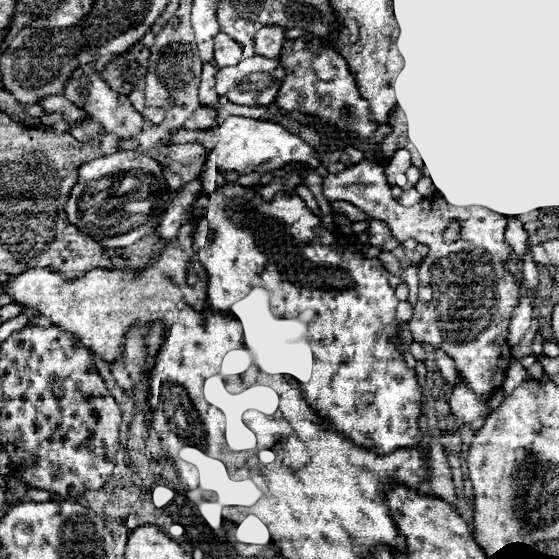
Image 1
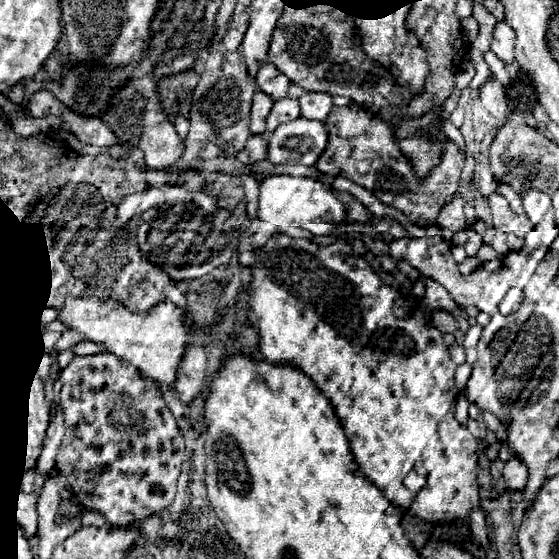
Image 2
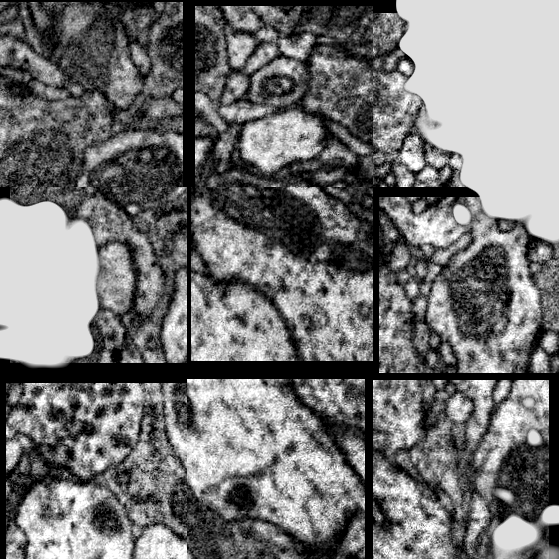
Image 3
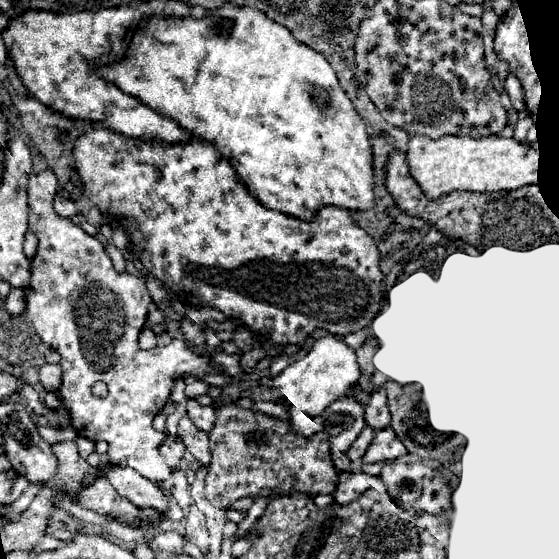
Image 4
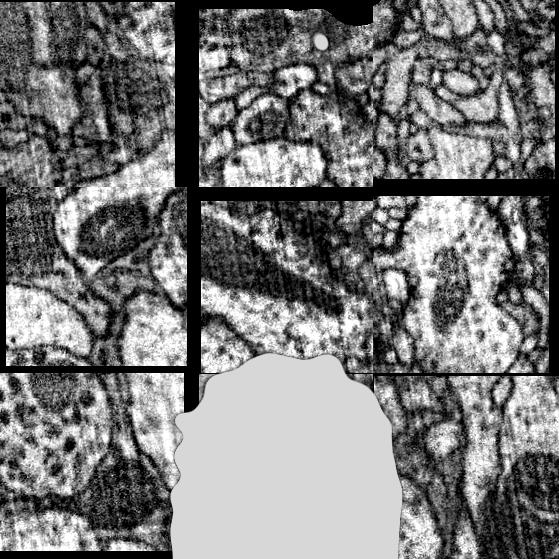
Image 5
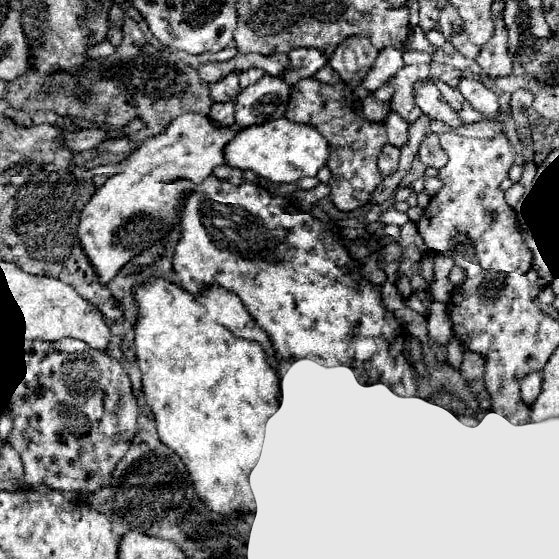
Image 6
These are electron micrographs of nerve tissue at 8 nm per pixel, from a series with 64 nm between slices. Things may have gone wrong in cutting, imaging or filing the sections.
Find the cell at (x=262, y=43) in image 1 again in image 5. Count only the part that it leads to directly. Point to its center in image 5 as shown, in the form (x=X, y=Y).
(x=288, y=82)

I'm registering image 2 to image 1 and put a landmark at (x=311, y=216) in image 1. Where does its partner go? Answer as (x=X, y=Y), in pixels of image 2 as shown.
(x=373, y=280)

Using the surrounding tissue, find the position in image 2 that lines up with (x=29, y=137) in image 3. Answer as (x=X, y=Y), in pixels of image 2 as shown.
(x=61, y=189)

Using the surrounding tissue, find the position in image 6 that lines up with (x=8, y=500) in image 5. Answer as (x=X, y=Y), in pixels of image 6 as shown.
(x=32, y=494)

